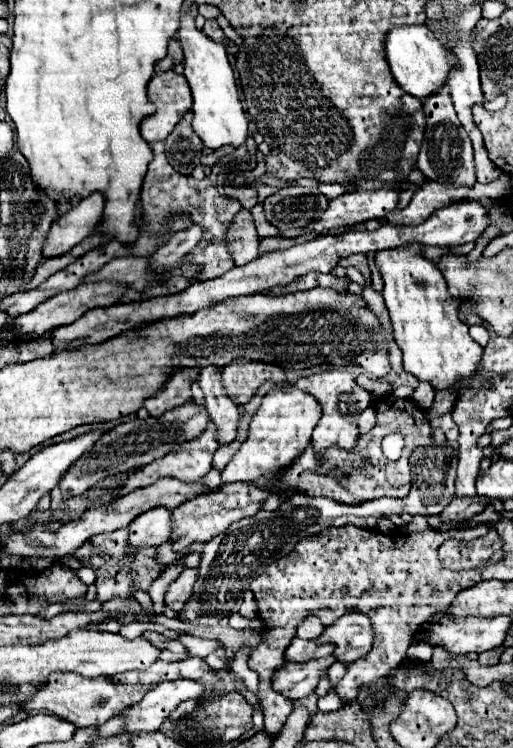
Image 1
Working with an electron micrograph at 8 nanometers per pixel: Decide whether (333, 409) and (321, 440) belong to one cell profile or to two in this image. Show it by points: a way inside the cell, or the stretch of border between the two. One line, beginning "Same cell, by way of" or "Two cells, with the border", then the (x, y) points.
Same cell, by way of (332, 433)

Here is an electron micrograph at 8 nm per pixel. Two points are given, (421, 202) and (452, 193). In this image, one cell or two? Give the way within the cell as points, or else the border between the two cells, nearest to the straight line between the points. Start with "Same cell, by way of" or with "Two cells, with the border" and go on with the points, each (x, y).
Same cell, by way of (435, 197)

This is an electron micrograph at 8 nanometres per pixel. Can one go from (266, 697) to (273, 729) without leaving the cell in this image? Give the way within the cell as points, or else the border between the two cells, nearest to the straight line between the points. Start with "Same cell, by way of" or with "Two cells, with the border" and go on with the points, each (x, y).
Same cell, by way of (271, 720)

